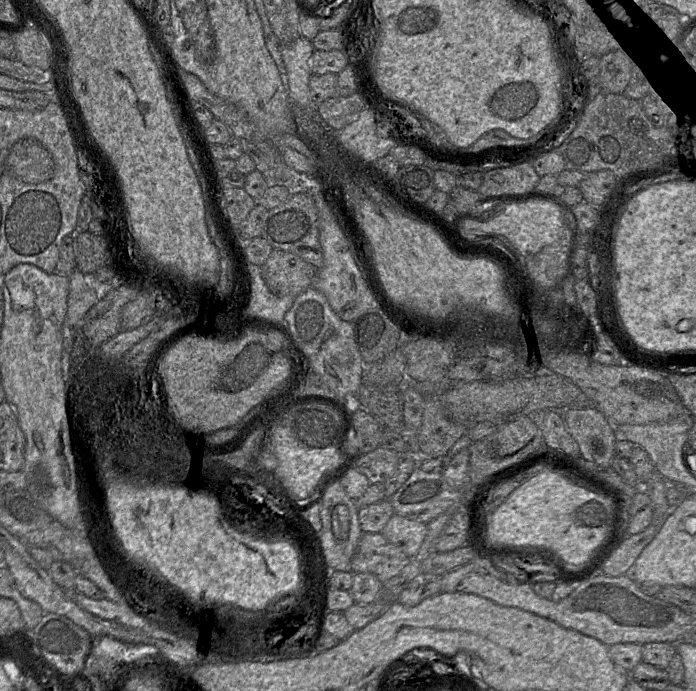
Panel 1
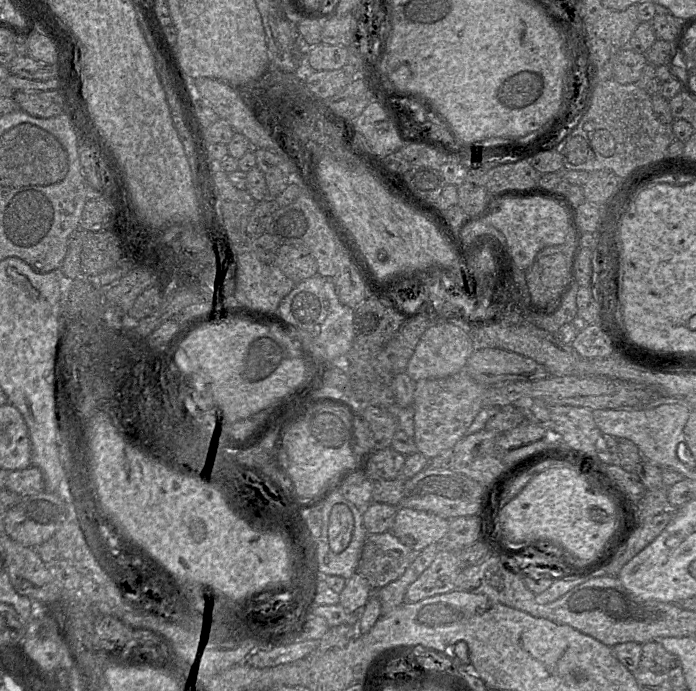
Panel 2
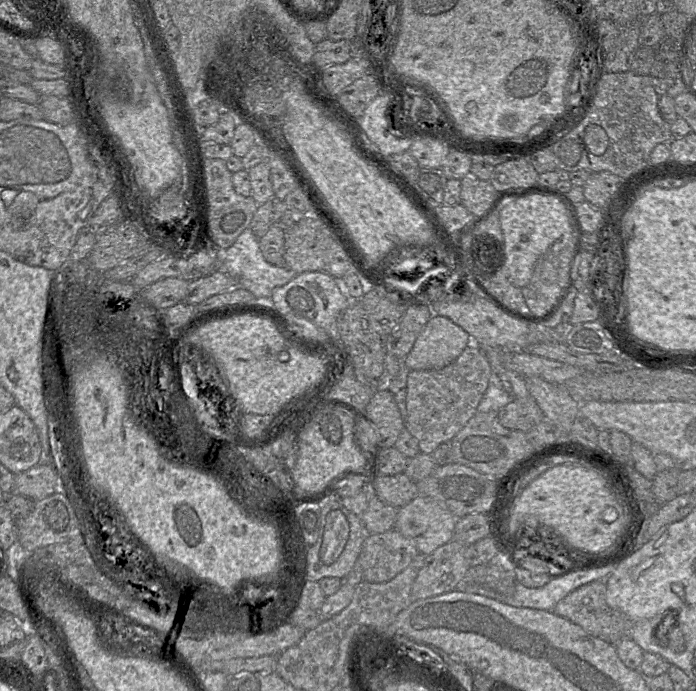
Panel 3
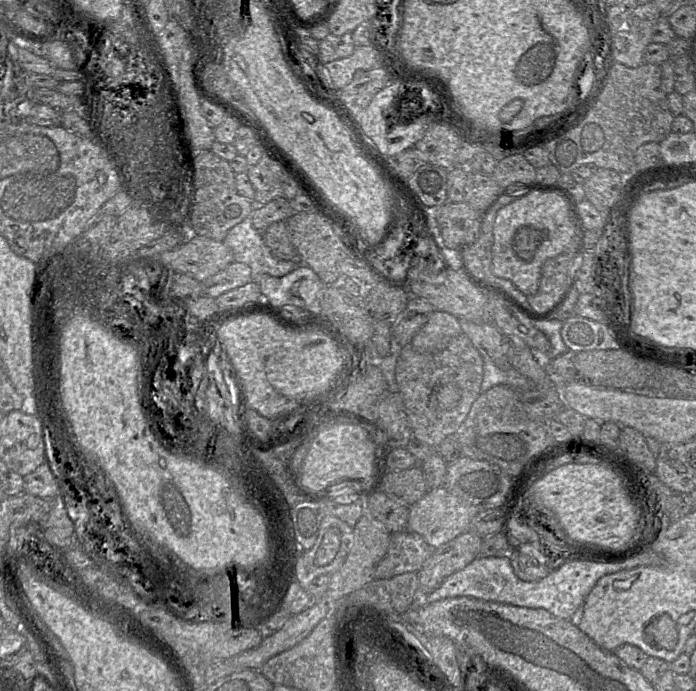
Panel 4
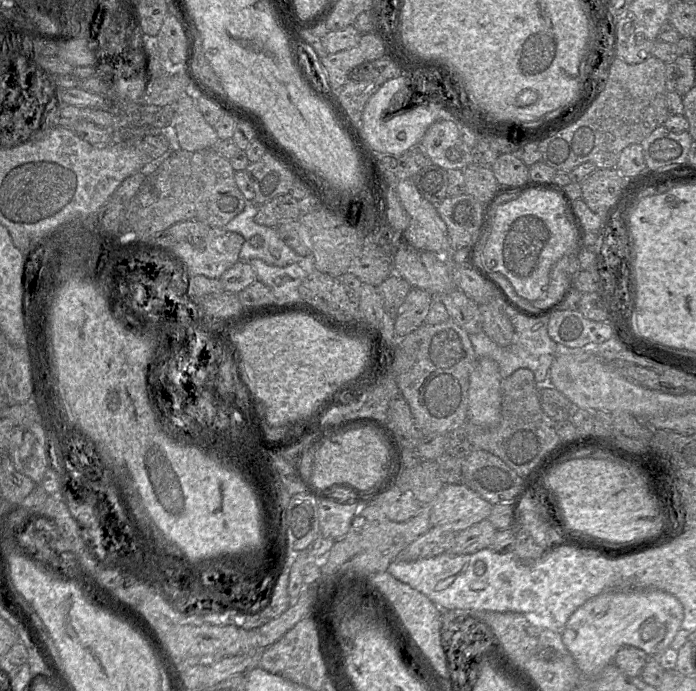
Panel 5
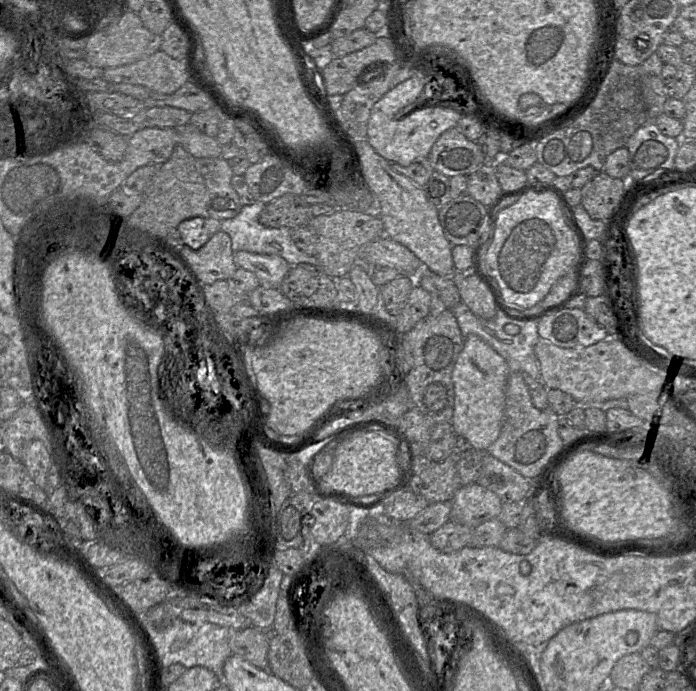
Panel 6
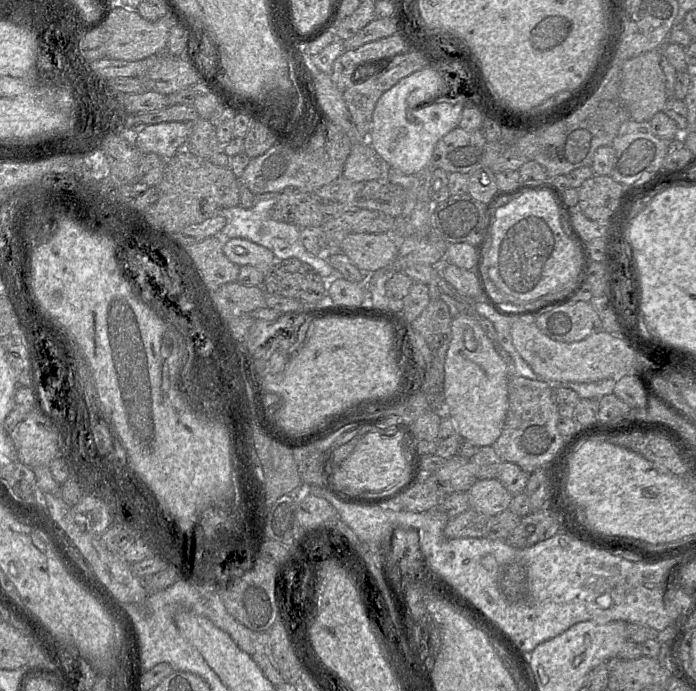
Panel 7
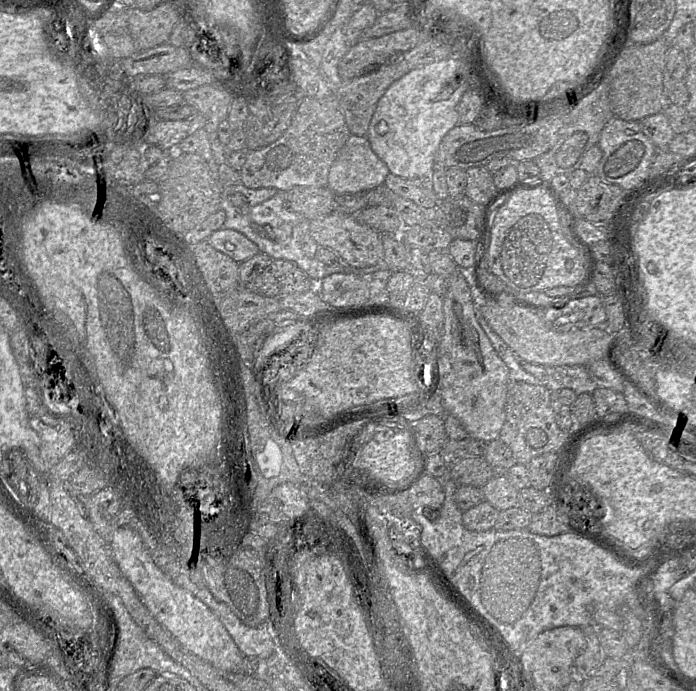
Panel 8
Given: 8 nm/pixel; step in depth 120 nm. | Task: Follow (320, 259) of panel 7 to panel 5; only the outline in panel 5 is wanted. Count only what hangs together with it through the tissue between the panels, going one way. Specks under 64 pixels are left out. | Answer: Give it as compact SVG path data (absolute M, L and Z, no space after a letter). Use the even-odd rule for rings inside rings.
M246 200L244 210L225 226L226 230L239 233L244 238L239 261L250 261L257 258L270 265L279 267L287 266L292 263L309 264L309 259L304 259L281 239L275 227L268 227L256 223L255 216L258 209L259 206L255 202Z

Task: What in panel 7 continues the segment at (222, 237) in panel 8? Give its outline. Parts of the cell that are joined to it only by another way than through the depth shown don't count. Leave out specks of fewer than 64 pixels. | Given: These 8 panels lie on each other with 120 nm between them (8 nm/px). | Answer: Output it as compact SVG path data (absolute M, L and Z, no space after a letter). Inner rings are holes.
M231 238L223 246L225 255L239 266L252 265L262 271L270 270L278 260L274 253L244 238Z

